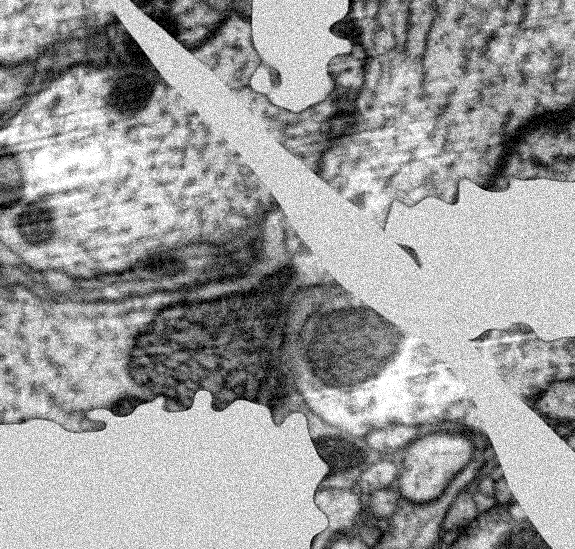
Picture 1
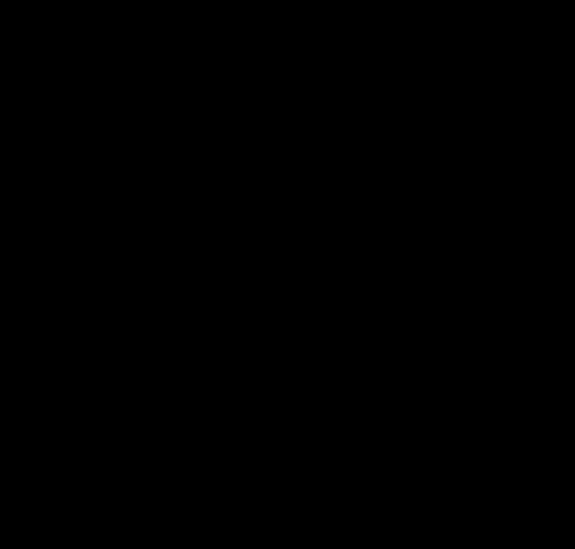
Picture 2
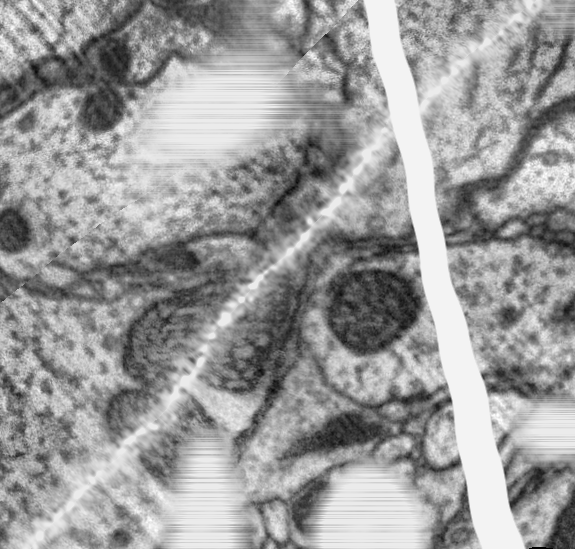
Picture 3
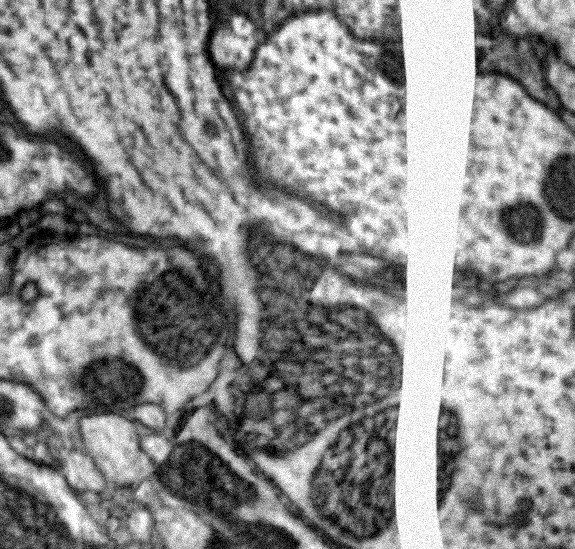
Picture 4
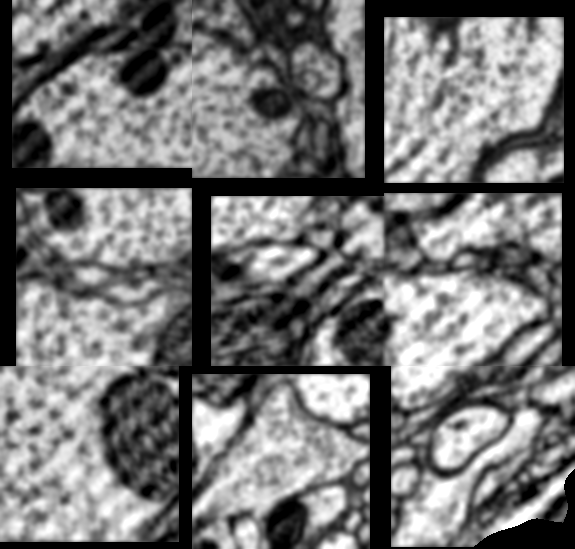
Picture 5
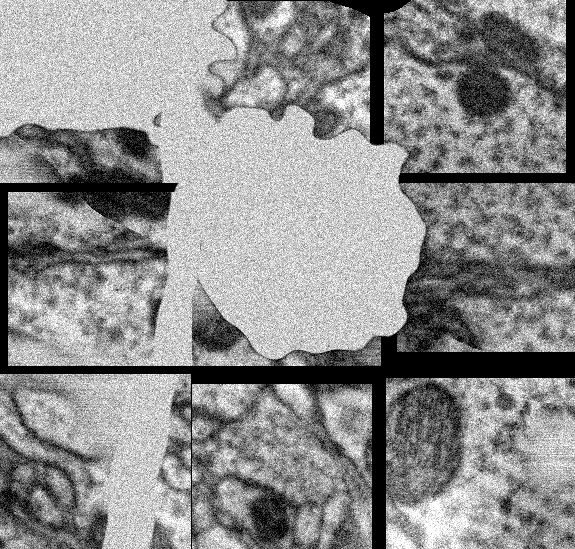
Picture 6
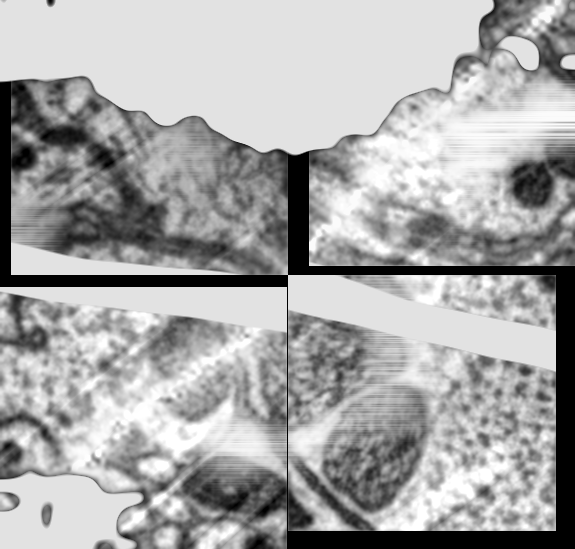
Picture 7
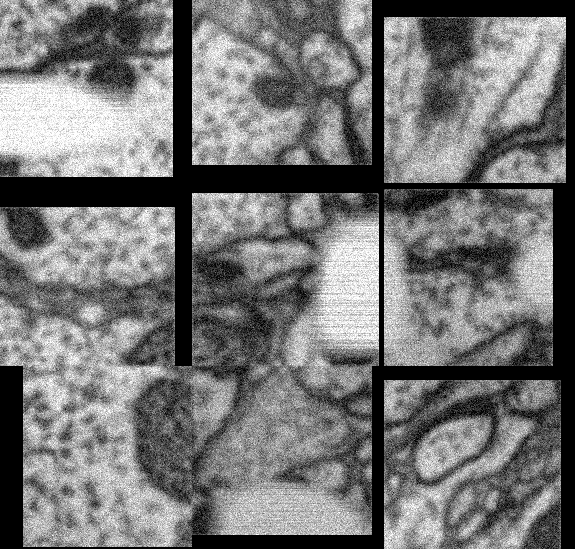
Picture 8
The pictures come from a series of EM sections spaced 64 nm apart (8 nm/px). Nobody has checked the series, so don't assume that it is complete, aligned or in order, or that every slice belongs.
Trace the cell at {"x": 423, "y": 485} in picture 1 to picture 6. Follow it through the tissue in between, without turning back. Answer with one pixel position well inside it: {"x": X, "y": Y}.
{"x": 52, "y": 417}

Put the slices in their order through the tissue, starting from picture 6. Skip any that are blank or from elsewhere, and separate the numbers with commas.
6, 8, 5, 3, 1, 7, 4

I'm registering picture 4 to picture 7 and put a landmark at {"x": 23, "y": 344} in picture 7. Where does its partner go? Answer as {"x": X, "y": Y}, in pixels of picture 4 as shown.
{"x": 14, "y": 303}

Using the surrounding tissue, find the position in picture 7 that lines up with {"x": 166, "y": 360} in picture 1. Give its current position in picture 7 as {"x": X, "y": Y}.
{"x": 363, "y": 350}

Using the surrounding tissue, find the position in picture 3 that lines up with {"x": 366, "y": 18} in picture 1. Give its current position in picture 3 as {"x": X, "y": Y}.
{"x": 345, "y": 29}

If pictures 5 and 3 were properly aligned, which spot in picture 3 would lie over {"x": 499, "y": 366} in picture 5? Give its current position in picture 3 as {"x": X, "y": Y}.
{"x": 528, "y": 346}

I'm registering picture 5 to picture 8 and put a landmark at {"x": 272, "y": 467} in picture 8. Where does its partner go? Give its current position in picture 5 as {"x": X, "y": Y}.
{"x": 270, "y": 490}

